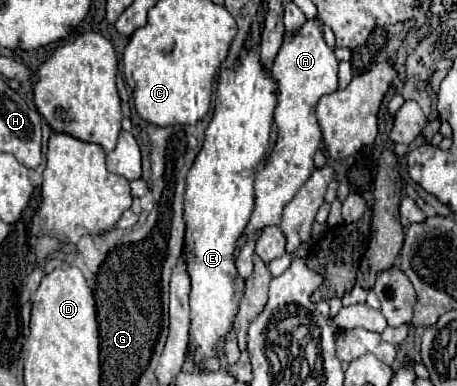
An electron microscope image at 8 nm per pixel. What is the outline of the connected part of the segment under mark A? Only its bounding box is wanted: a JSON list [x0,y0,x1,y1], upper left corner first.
[237,17,337,251]

